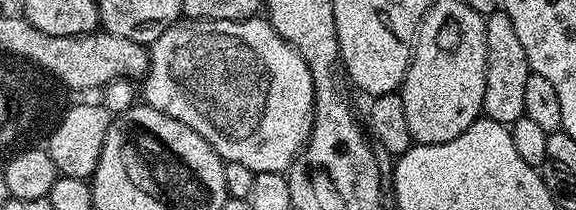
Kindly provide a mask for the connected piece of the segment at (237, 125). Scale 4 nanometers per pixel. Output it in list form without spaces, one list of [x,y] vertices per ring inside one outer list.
[[[185,17],[171,24],[148,48],[149,71],[143,80],[143,86],[145,86],[145,91],[143,87],[143,99],[148,106],[159,109],[159,113],[195,129],[195,133],[199,133],[199,137],[203,137],[203,141],[210,143],[225,163],[242,163],[254,173],[285,173],[292,167],[297,156],[301,154],[313,128],[313,102],[315,101],[313,78],[311,77],[311,69],[307,69],[307,61],[303,61],[299,52],[290,43],[283,41],[283,37],[279,37],[279,33],[275,33],[268,18],[259,18],[215,20]]]

